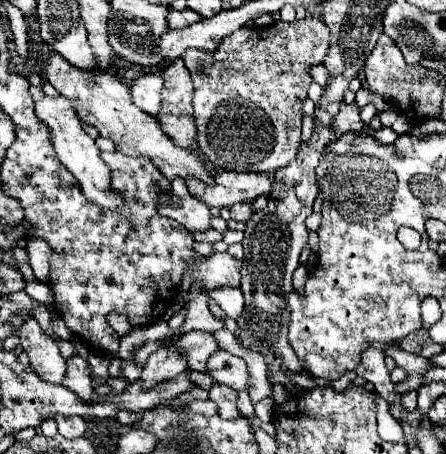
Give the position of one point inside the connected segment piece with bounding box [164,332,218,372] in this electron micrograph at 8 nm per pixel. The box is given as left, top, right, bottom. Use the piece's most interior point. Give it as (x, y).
(197, 346)

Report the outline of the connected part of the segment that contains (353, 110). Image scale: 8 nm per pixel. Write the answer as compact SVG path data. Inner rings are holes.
M340 104L340 112L332 118L332 130L336 136L342 136L344 132L360 132L364 128L364 122L360 118L360 108L356 104Z

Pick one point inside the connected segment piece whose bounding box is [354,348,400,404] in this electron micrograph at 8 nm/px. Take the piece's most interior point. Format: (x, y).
(371, 367)

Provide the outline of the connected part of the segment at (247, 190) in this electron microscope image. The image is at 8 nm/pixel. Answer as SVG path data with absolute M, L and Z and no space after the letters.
M218 170L214 184L200 184L200 180L186 180L188 192L208 204L210 208L232 206L238 202L254 202L260 194L272 192L272 176L268 174L238 174Z

